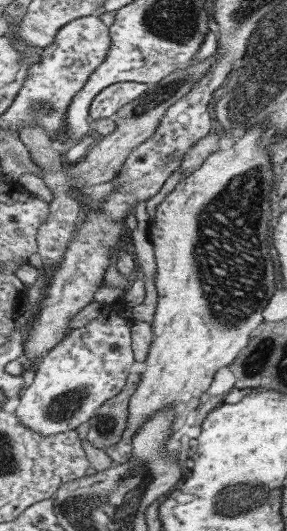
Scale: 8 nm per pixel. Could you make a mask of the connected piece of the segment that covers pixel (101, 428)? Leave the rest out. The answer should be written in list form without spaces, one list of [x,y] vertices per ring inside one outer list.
[[[130,373],[123,389],[100,408],[88,421],[87,439],[95,448],[105,450],[114,446],[123,435],[129,415],[129,400],[140,382],[139,373]]]

